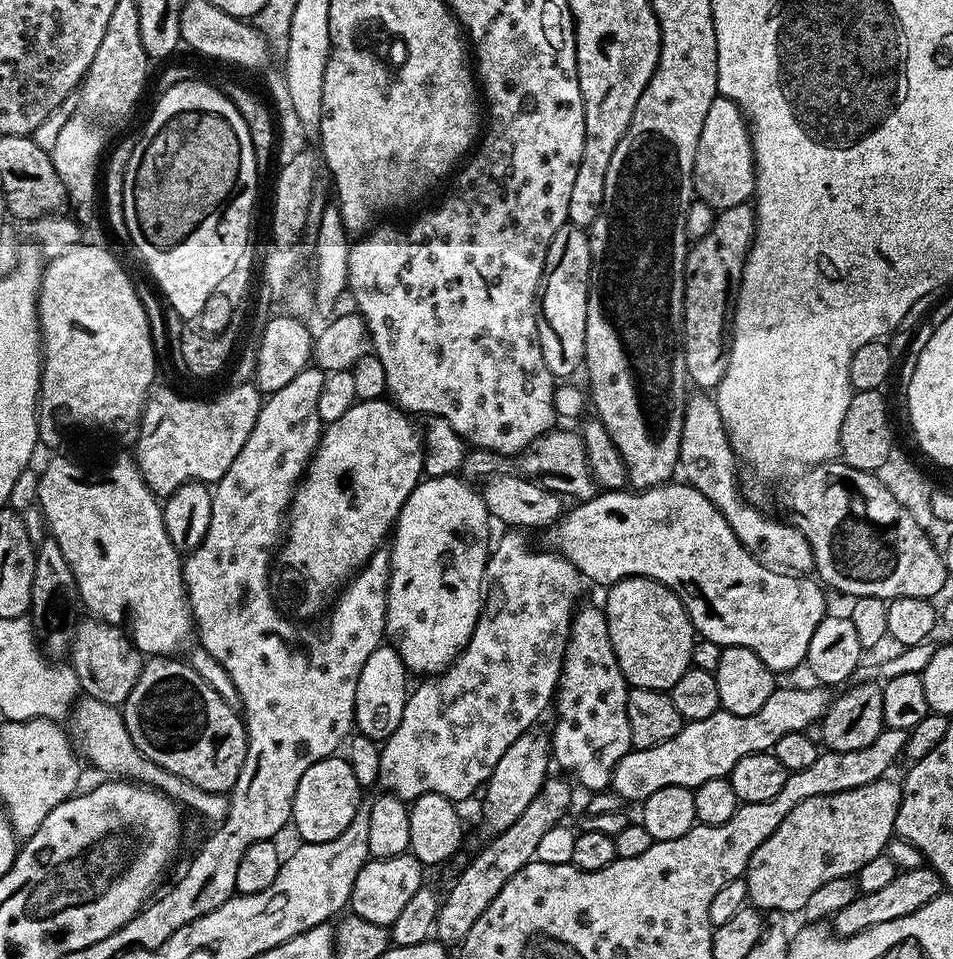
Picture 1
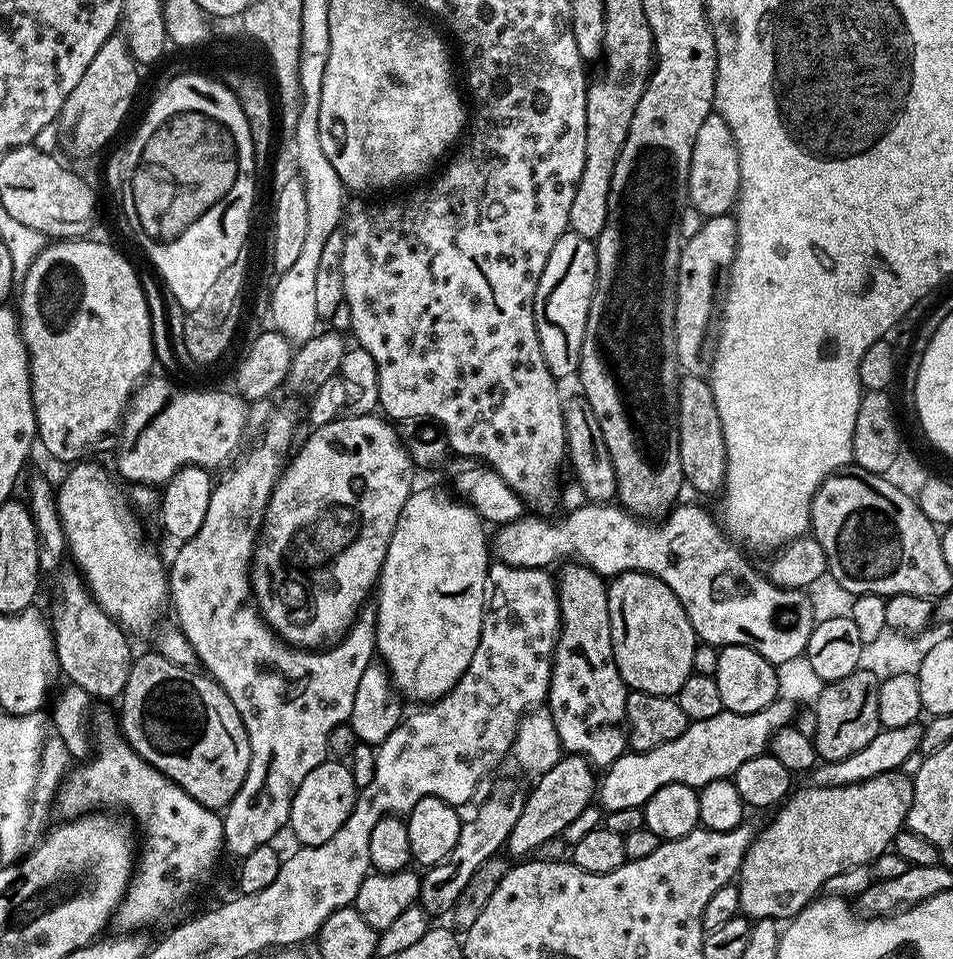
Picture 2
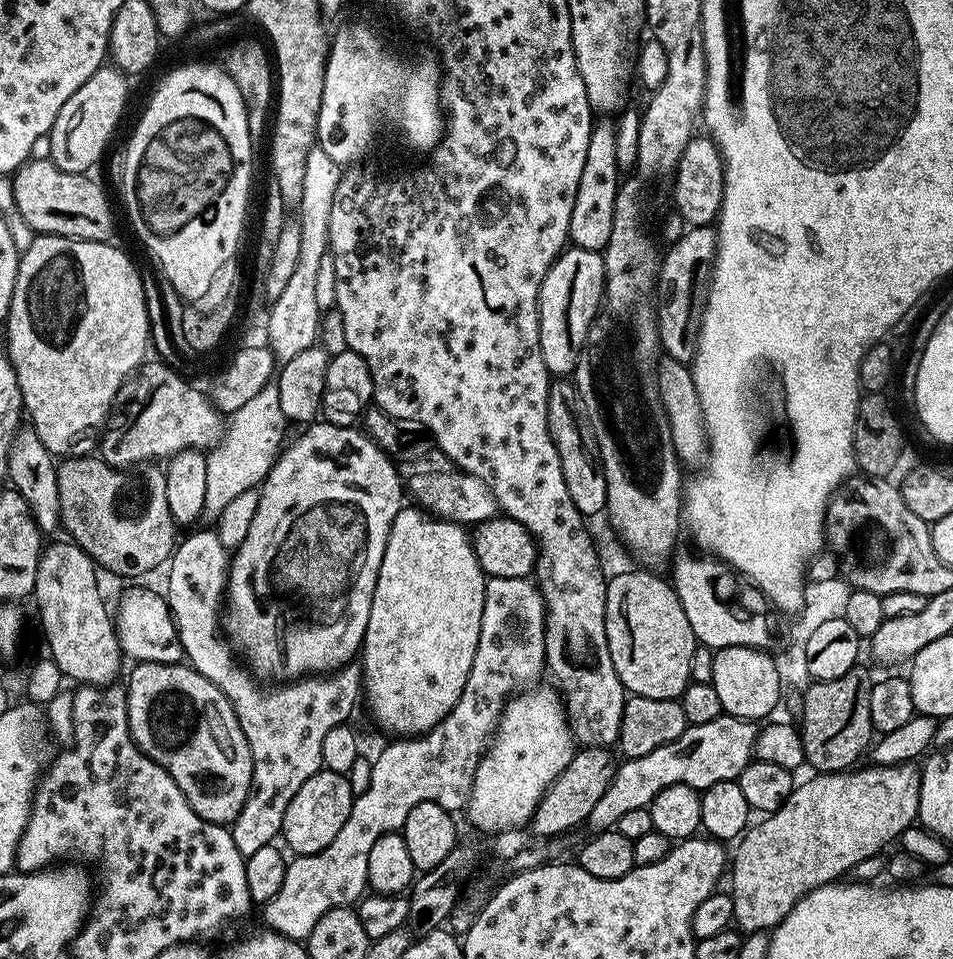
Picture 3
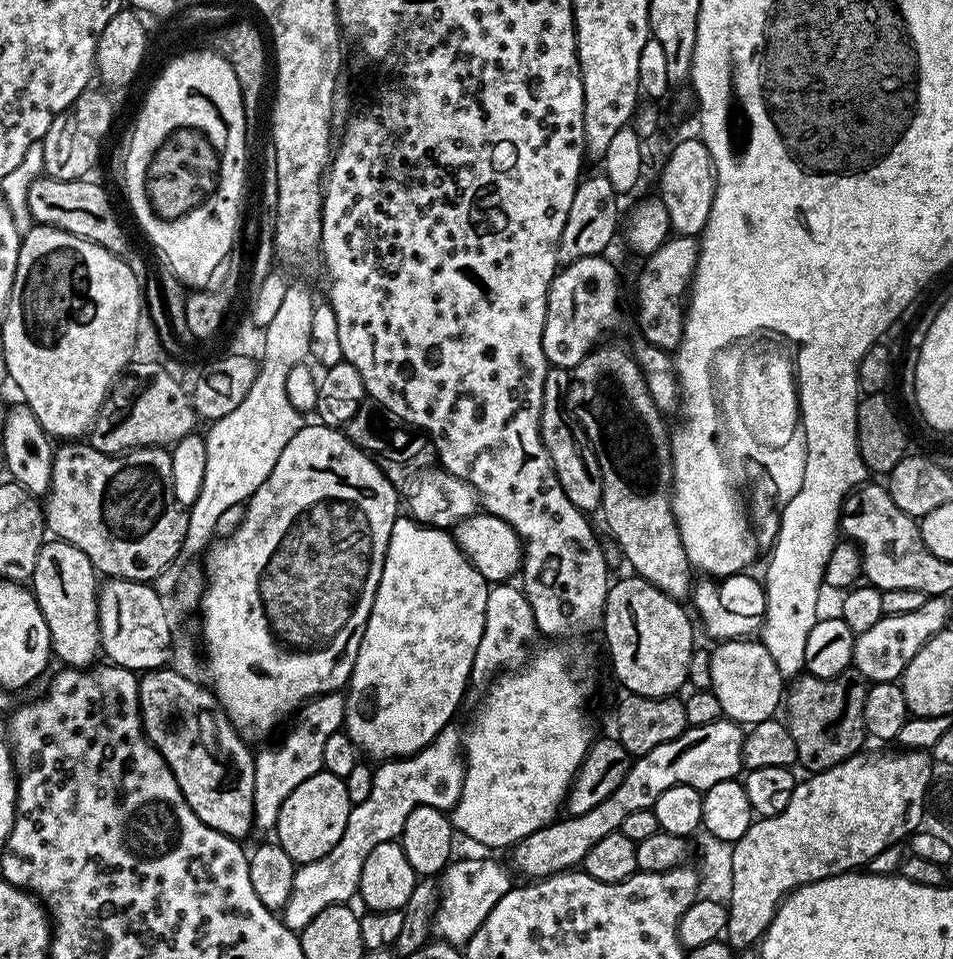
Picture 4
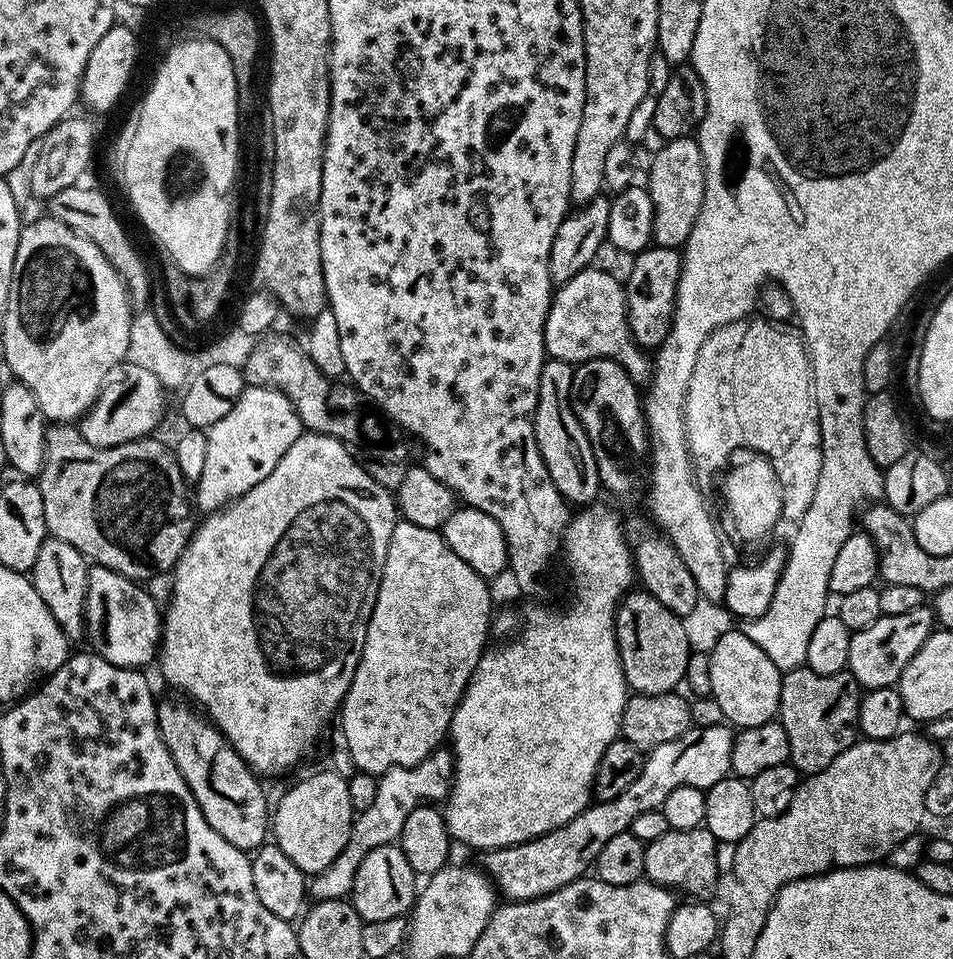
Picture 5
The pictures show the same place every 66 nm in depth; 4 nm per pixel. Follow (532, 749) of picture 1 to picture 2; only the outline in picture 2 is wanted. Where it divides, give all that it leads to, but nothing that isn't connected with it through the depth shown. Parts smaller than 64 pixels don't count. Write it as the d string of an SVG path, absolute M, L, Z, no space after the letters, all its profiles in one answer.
M502 780L481 804L476 816L461 823L454 849L442 863L429 867L420 882L419 904L429 917L448 913L469 886L478 870L500 849L507 845L510 831L522 814L525 791L512 780Z

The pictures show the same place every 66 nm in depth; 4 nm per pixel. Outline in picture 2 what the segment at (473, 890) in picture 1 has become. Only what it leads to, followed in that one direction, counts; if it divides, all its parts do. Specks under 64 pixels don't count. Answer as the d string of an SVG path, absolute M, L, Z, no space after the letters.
M571 754L561 755L560 760L550 770L539 773L536 785L525 795L522 814L518 817L513 830L510 831L507 840L506 852L516 856L512 858L524 858L535 848L543 846L547 840L559 837L586 810L586 806L594 803L594 797L598 792L598 772L586 758Z

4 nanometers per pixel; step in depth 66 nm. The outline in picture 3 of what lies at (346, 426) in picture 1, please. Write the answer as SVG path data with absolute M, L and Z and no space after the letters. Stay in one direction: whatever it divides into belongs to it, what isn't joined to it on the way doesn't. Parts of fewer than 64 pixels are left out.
M321 422L309 423L304 433L297 438L296 441L289 443L287 447L281 451L280 456L276 459L276 464L268 472L268 477L264 479L263 484L259 485L258 493L260 497L256 500L256 509L252 512L252 521L248 524L248 533L244 536L244 541L240 544L240 549L234 552L234 555L230 560L230 567L228 570L228 590L226 593L226 622L228 622L232 628L232 634L234 636L233 641L239 648L244 648L249 658L252 659L251 667L255 669L261 677L264 676L288 676L284 678L303 678L313 674L331 674L336 671L337 668L344 667L345 664L353 663L357 659L358 653L361 651L364 635L366 634L366 622L370 622L370 602L374 598L374 586L378 582L378 570L382 566L382 554L386 554L386 542L390 538L390 526L394 526L394 518L399 514L402 505L406 500L406 488L402 483L401 476L397 465L394 463L391 456L368 435L367 432L356 428L343 428L340 424L320 424Z

